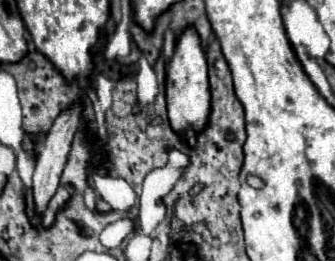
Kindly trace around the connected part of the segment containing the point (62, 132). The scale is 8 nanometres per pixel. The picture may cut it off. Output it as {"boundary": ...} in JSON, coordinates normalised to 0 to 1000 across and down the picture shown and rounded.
{"boundary":[[[227,402],[215,418],[197,418],[185,425],[161,479],[149,487],[131,548],[119,556],[113,571],[113,609],[107,609],[107,655],[101,655],[101,709],[96,709],[96,739],[101,739],[101,831],[90,839],[96,870],[101,877],[119,877],[125,870],[125,831],[131,831],[131,808],[155,762],[155,747],[167,739],[173,724],[173,693],[179,693],[179,670],[185,670],[185,648],[197,632],[197,594],[209,586],[209,556],[215,556],[215,525],[239,479],[239,433],[245,433],[245,410]]]}

